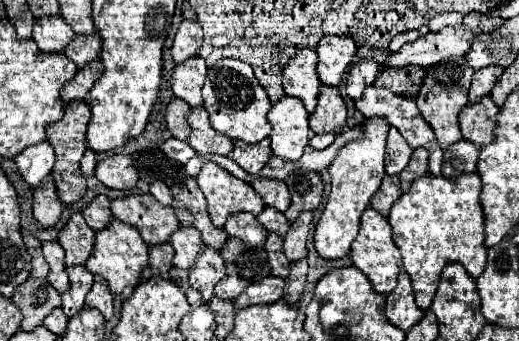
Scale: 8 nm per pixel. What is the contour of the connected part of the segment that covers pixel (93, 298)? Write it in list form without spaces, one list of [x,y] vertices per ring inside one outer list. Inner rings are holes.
[[[94,277],[94,285],[86,295],[86,307],[98,309],[104,319],[112,319],[114,315],[114,295],[108,291],[106,281],[102,277]]]

